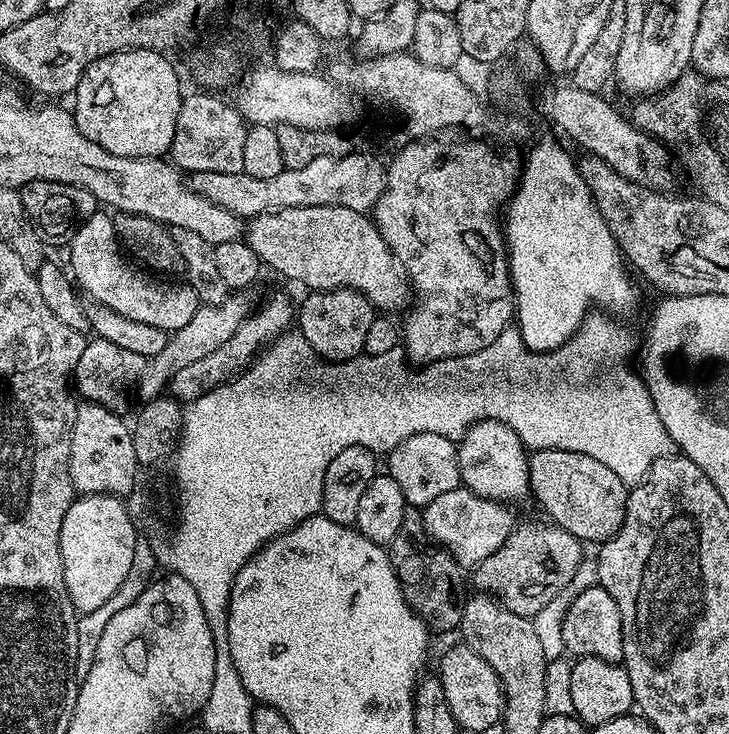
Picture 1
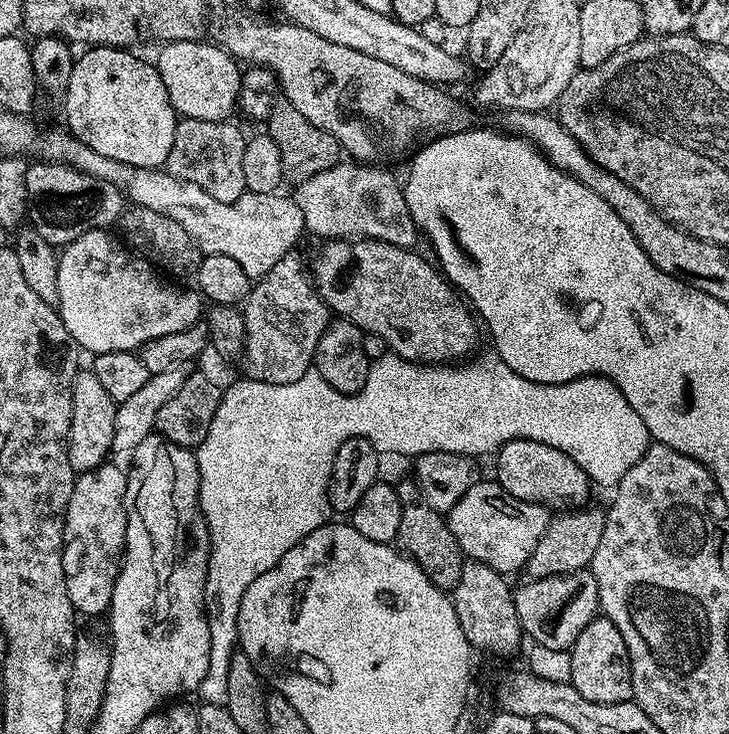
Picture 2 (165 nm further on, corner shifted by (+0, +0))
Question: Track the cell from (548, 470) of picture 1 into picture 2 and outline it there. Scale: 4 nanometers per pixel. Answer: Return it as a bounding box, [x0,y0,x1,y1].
[495,439,591,510]

